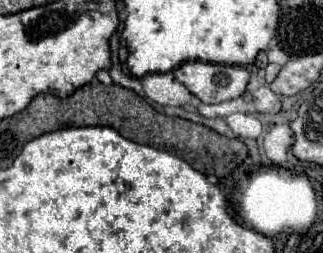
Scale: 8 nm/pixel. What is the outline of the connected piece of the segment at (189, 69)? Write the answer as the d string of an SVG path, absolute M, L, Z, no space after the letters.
M194 60L174 68L174 78L182 82L202 102L216 104L242 96L250 80L250 72L246 66Z

